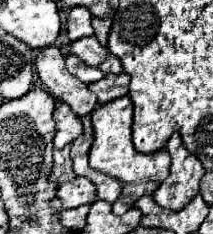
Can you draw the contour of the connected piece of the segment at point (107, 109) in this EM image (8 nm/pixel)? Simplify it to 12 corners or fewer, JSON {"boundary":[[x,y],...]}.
{"boundary":[[132,100],[92,112],[90,166],[120,182],[162,182],[166,150],[132,144]]}

